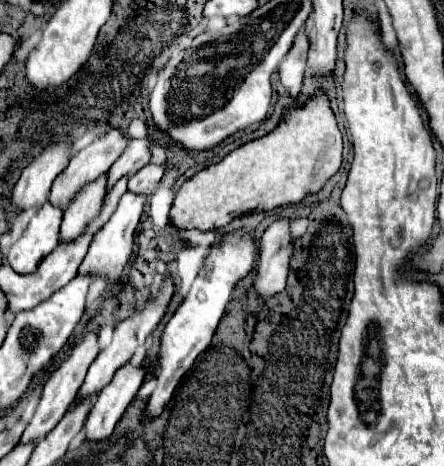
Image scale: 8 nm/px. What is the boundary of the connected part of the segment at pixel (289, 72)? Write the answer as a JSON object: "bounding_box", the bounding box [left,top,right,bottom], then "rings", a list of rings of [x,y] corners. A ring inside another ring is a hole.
{"bounding_box":[280,32,308,102],"rings":[[[298,32],[290,54],[282,60],[280,64],[280,80],[286,90],[286,94],[296,102],[300,96],[302,88],[302,78],[304,78],[304,68],[306,68],[306,54],[308,54],[308,42],[306,34]]]}

